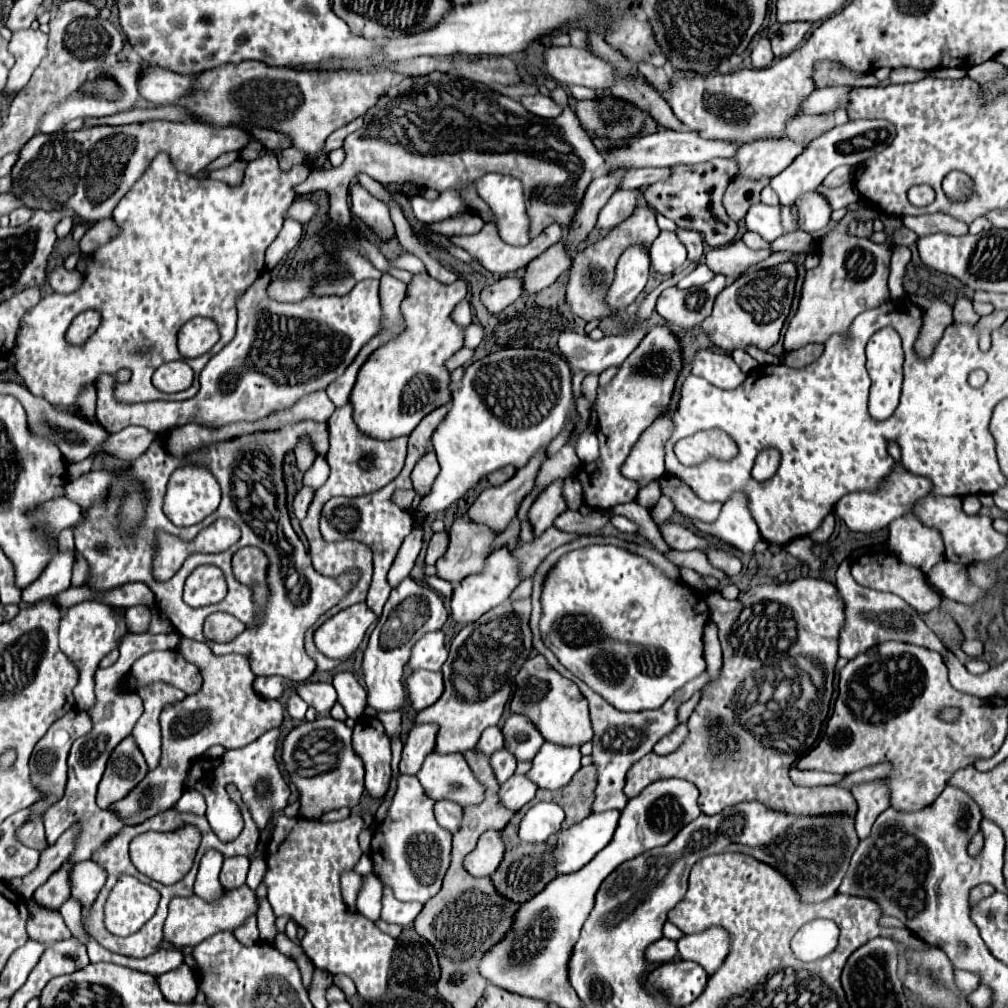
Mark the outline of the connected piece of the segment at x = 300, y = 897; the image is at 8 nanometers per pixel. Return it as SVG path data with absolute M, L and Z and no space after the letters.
M277 813L271 817L273 833L267 845L267 899L275 915L289 915L305 929L301 947L311 963L331 975L349 975L363 999L379 999L387 989L389 961L395 949L395 939L381 933L373 921L361 913L349 913L341 899L341 873L353 869L361 857L357 837L363 829L359 815L349 815L343 821L321 823L301 817L285 817Z

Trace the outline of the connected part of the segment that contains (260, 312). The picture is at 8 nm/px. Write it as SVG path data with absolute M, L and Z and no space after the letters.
M263 271L261 277L237 299L239 321L237 333L219 355L215 355L207 367L201 371L201 389L193 399L171 403L171 401L147 401L147 403L121 403L115 399L115 383L129 381L131 373L121 369L117 375L101 375L95 383L97 387L97 421L105 427L107 433L117 433L129 425L141 425L153 433L181 427L187 423L205 425L219 429L235 421L259 421L271 413L291 409L301 397L327 389L347 365L355 359L361 347L381 331L381 304L379 298L379 280L365 279L359 281L351 293L339 297L329 295L322 297L309 296L301 303L277 303L267 297L267 285L271 281L269 271Z

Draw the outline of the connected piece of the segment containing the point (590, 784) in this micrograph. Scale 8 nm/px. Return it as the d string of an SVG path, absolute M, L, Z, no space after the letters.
M593 765L581 767L573 781L565 789L557 789L557 793L549 791L539 791L537 797L531 803L537 801L555 801L557 805L563 807L565 811L565 821L563 827L571 827L579 821L583 821L591 813L591 803L593 803L593 789L595 789L595 769Z

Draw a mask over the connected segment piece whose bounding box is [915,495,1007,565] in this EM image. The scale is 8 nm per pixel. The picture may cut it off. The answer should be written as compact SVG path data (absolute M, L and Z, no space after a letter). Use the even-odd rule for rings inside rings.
M927 495L915 503L917 519L931 529L937 529L943 537L945 557L955 563L975 563L975 561L989 561L999 557L1007 547L1007 535L1001 535L993 529L991 517L985 515L965 515L962 509L962 499L958 496L933 497Z

